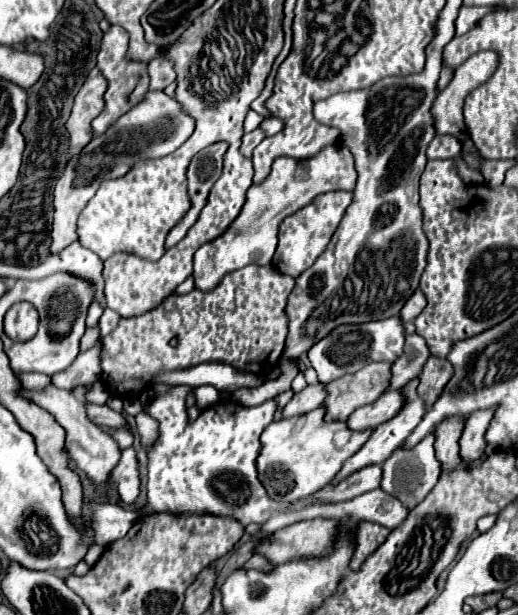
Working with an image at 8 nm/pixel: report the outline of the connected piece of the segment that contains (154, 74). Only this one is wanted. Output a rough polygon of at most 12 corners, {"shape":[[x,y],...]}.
{"shape":[[156,58],[148,64],[152,92],[174,82],[168,60]]}

